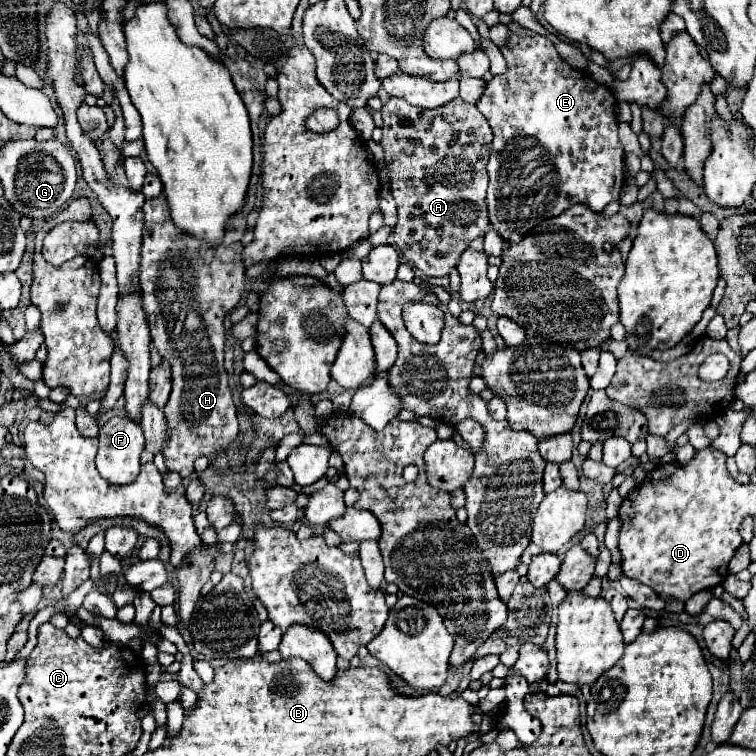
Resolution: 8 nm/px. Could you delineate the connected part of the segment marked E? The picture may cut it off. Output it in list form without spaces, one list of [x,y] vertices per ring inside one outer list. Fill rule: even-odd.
[[[522,29],[520,33],[510,33],[508,35],[508,41],[504,47],[500,47],[504,59],[506,59],[506,65],[508,69],[502,73],[502,75],[494,75],[492,81],[486,85],[484,89],[484,95],[480,97],[480,101],[476,103],[478,111],[488,119],[490,127],[492,127],[492,133],[494,133],[494,141],[492,141],[492,153],[490,153],[490,159],[488,159],[488,175],[490,175],[490,185],[488,185],[488,193],[486,193],[486,205],[488,205],[488,219],[494,227],[494,231],[508,243],[520,243],[536,225],[538,221],[542,219],[550,219],[550,217],[556,217],[560,215],[562,211],[570,209],[572,205],[576,203],[582,203],[586,207],[590,207],[592,211],[602,211],[608,203],[616,201],[620,197],[620,191],[622,191],[622,185],[624,185],[624,149],[622,149],[622,143],[618,139],[618,121],[616,121],[616,115],[614,115],[614,105],[616,105],[616,97],[614,93],[604,87],[604,85],[598,85],[596,81],[592,81],[590,77],[586,77],[584,73],[572,69],[556,51],[554,43],[544,37],[544,35],[538,35],[530,29]]]

